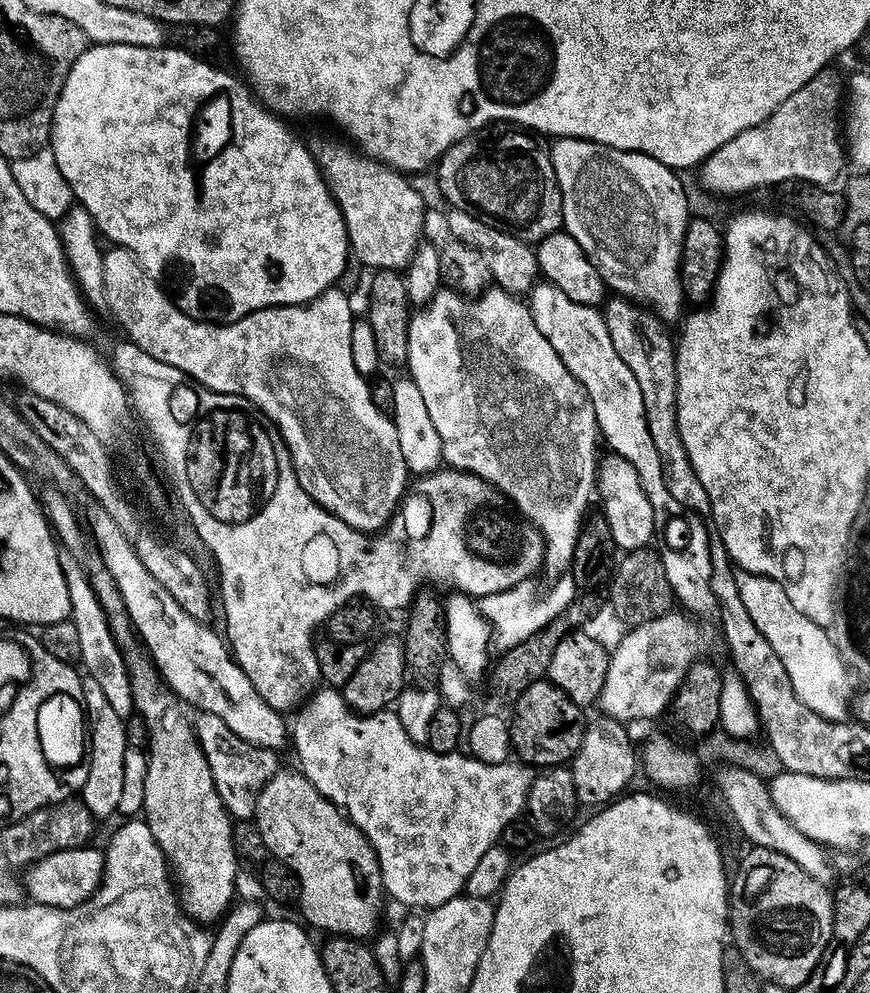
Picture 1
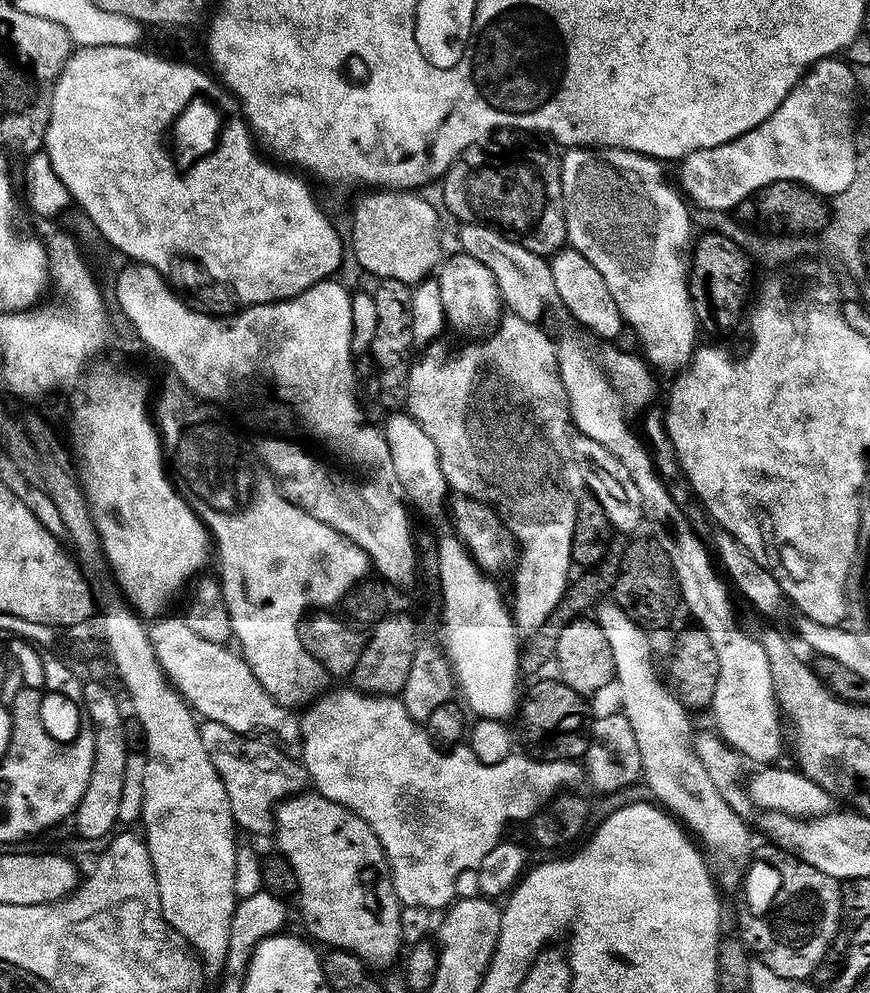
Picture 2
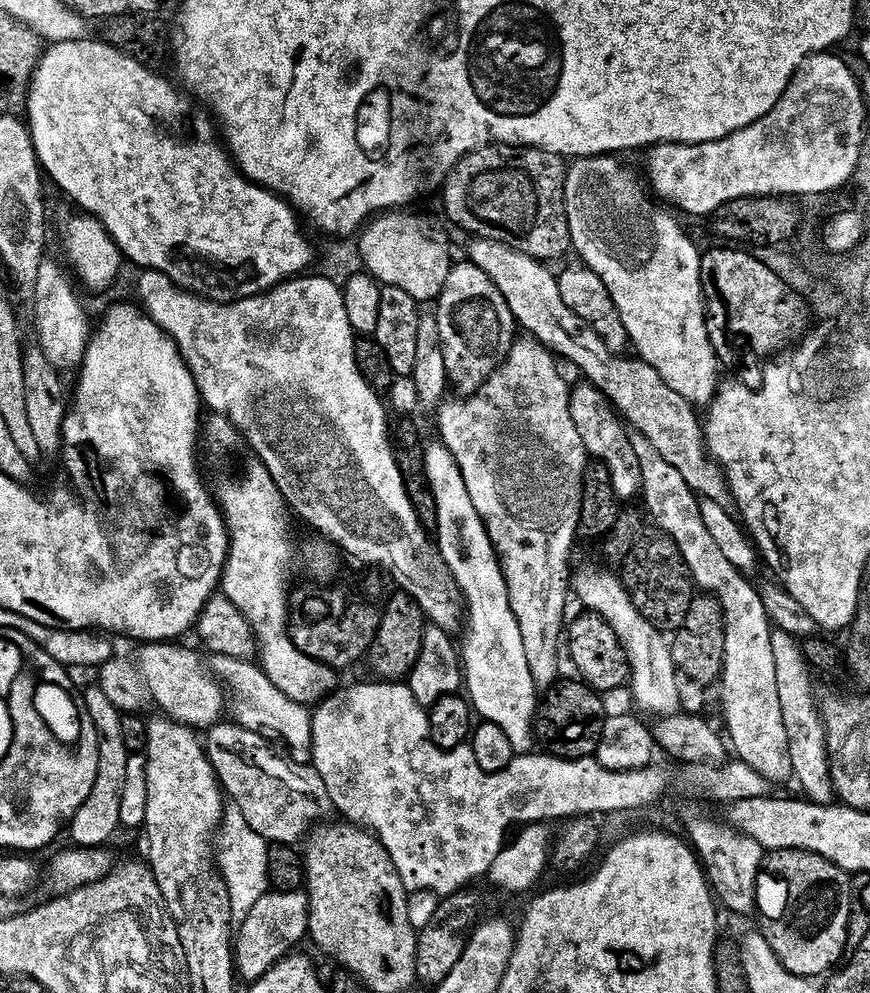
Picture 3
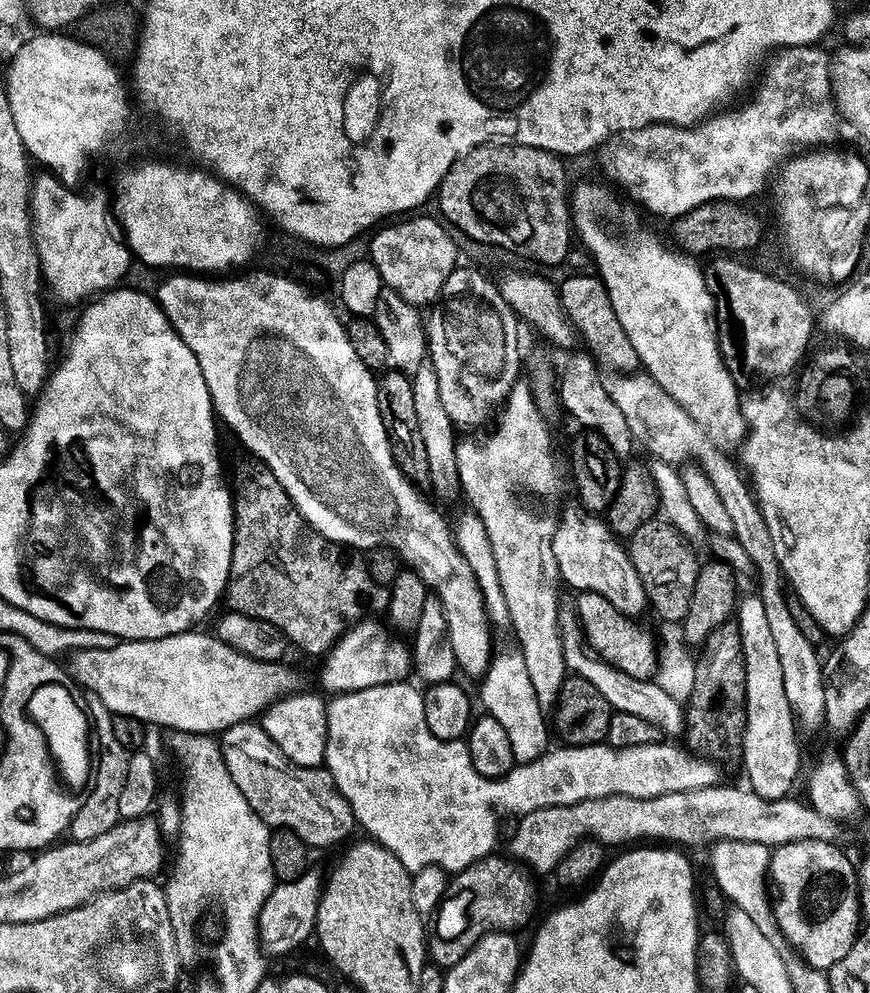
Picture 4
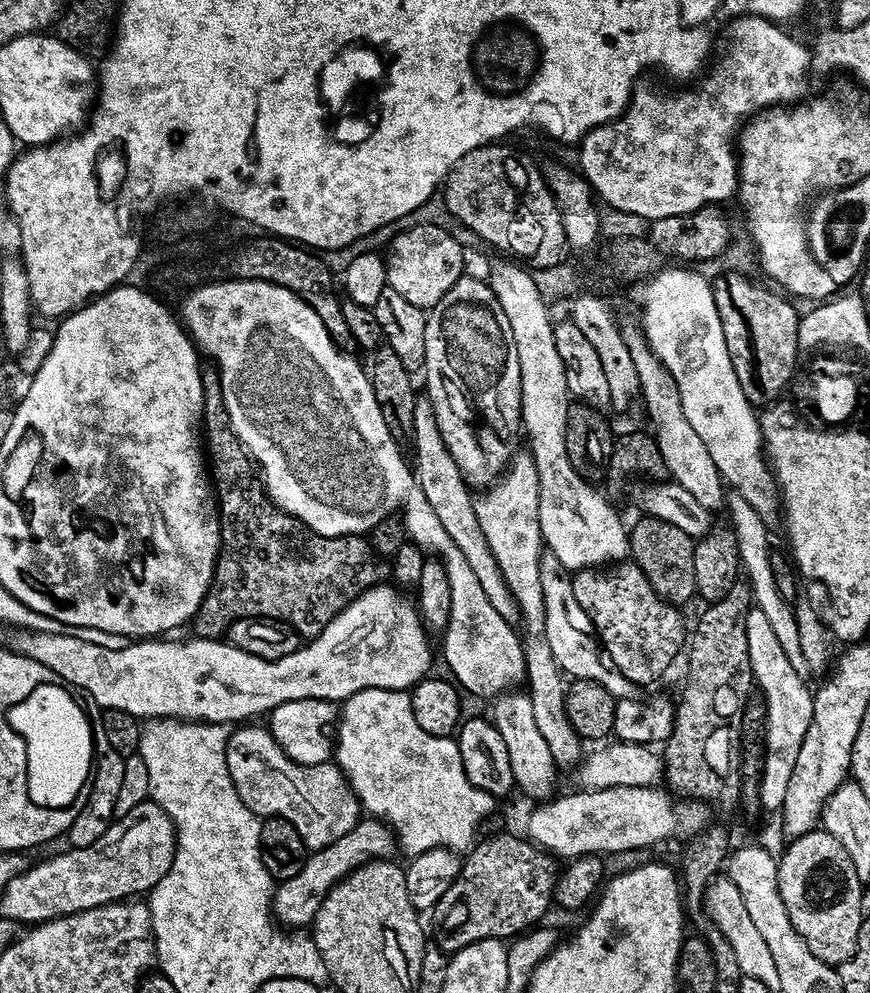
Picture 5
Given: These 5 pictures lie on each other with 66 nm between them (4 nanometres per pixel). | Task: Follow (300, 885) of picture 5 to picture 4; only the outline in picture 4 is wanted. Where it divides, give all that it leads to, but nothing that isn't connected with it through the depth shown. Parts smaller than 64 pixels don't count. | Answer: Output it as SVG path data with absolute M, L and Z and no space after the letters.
M315 870L302 873L293 880L282 880L272 889L266 898L260 915L256 918L256 931L261 949L269 957L284 956L295 948L300 948L309 939L313 939L320 905L320 893L324 890L325 881Z

